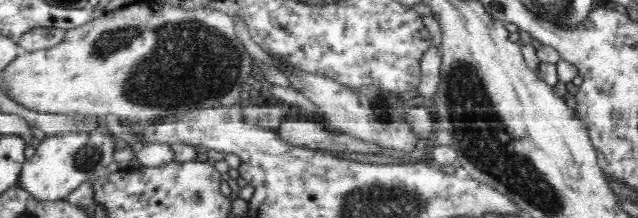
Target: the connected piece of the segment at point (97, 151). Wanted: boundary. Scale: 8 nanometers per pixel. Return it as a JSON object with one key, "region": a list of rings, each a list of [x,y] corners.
{"region":[[[104,124],[89,133],[68,130],[55,135],[45,135],[35,154],[22,166],[18,185],[42,201],[66,198],[82,182],[94,182],[109,172],[108,164],[114,163],[114,142],[110,130]]]}

